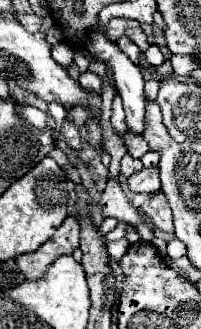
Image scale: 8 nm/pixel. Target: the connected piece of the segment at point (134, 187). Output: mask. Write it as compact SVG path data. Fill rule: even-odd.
M144 168L142 172L130 176L130 190L140 194L156 194L160 190L158 168Z

